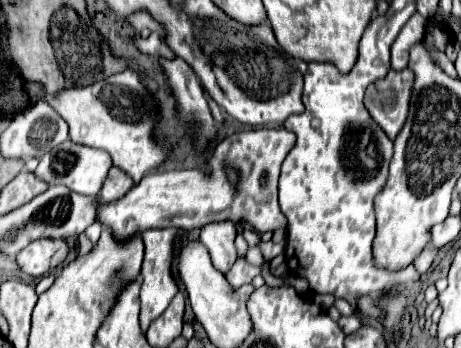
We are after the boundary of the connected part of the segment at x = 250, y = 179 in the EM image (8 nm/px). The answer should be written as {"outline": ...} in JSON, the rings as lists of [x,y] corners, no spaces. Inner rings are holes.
{"outline":[[[258,128],[258,130],[244,130],[236,132],[228,138],[224,138],[212,156],[212,176],[204,176],[198,168],[194,170],[174,170],[174,172],[150,172],[146,174],[138,184],[134,184],[128,190],[128,196],[122,196],[116,202],[102,204],[98,198],[96,208],[96,220],[106,226],[112,236],[118,242],[130,240],[134,234],[142,234],[150,228],[178,228],[178,230],[196,230],[200,224],[208,224],[208,220],[244,220],[256,228],[256,232],[268,232],[286,228],[286,218],[280,210],[278,202],[278,180],[281,171],[282,160],[290,152],[292,144],[296,142],[296,136],[288,132],[286,128]],[[226,168],[236,168],[240,172],[240,184],[232,186],[226,178]],[[268,172],[268,184],[260,186],[260,176]]]}

